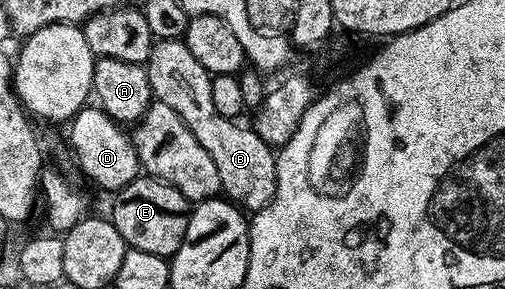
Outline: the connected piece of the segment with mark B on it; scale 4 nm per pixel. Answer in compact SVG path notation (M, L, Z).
M181 39L153 41L152 51L146 63L150 76L153 99L182 116L182 124L194 132L194 140L210 152L214 168L218 168L220 189L237 206L248 212L258 212L272 202L276 191L276 154L252 129L251 125L236 126L233 119L221 116L214 109L210 92L212 75L194 60L190 48Z

